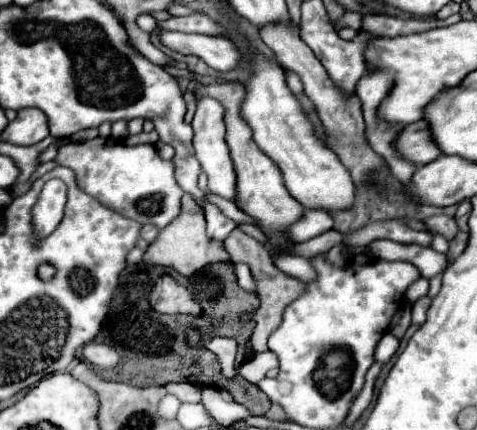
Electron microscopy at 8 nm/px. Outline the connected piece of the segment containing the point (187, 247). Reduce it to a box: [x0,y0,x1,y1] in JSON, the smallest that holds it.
[142,195,228,277]

